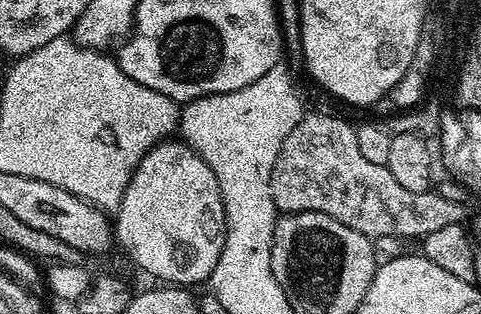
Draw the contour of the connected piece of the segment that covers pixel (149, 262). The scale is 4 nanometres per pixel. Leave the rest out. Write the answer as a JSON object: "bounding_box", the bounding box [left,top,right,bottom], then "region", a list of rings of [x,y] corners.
{"bounding_box":[113,139,227,287],"region":[[[168,139],[160,141],[145,155],[145,159],[141,159],[139,166],[135,168],[131,174],[131,182],[127,185],[125,195],[121,199],[119,208],[113,217],[113,228],[118,244],[123,244],[123,249],[148,273],[151,277],[160,277],[160,282],[170,283],[175,287],[195,287],[198,281],[206,282],[210,278],[213,267],[217,267],[217,259],[221,259],[221,251],[225,243],[225,235],[227,234],[227,220],[225,219],[225,211],[223,210],[223,196],[219,190],[217,179],[213,175],[213,171],[207,164],[202,161],[198,153],[194,149],[190,149],[182,140]]]}

